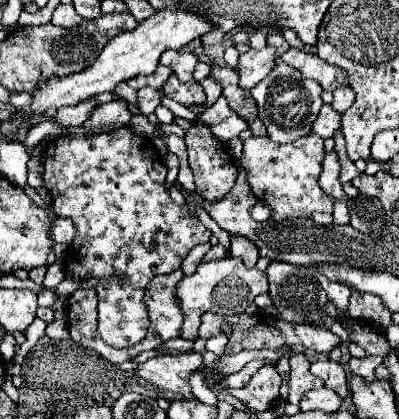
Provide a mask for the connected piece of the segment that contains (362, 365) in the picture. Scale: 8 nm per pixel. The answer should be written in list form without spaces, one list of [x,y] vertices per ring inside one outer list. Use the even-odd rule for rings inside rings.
[[[352,357],[350,359],[350,365],[352,365],[352,373],[354,375],[358,375],[358,377],[362,377],[364,381],[374,381],[376,377],[374,377],[374,369],[378,367],[378,365],[382,365],[382,357],[366,357],[366,359],[356,359],[356,357]]]

